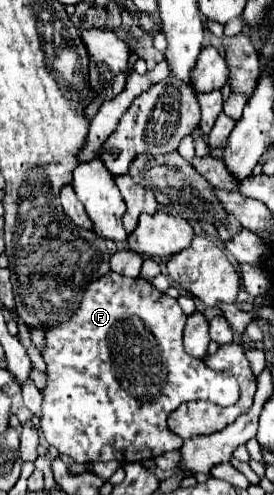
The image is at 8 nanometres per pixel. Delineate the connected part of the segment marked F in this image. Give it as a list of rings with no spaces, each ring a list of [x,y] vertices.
[[[108,272],[106,276],[94,280],[86,288],[78,310],[70,318],[62,320],[58,326],[48,328],[46,334],[44,334],[46,344],[44,344],[44,350],[42,350],[42,358],[46,362],[46,388],[42,390],[40,430],[42,430],[44,438],[48,440],[48,444],[50,446],[56,446],[60,454],[70,456],[78,464],[108,462],[108,460],[118,460],[122,464],[128,464],[128,462],[144,462],[144,460],[156,458],[156,456],[160,456],[164,452],[178,450],[182,446],[180,436],[176,436],[174,432],[170,432],[170,428],[166,424],[168,414],[172,410],[176,410],[180,404],[190,402],[190,400],[208,400],[208,402],[214,402],[218,406],[232,406],[232,404],[236,404],[238,398],[240,398],[240,386],[238,386],[234,374],[230,370],[224,370],[224,372],[210,370],[208,366],[204,366],[202,360],[192,358],[192,356],[186,354],[186,350],[182,346],[182,330],[184,330],[184,324],[186,324],[186,314],[182,312],[182,308],[178,306],[178,302],[174,298],[170,298],[168,294],[156,290],[148,280],[142,280],[142,278],[132,280],[132,278],[120,276],[116,272]]]

